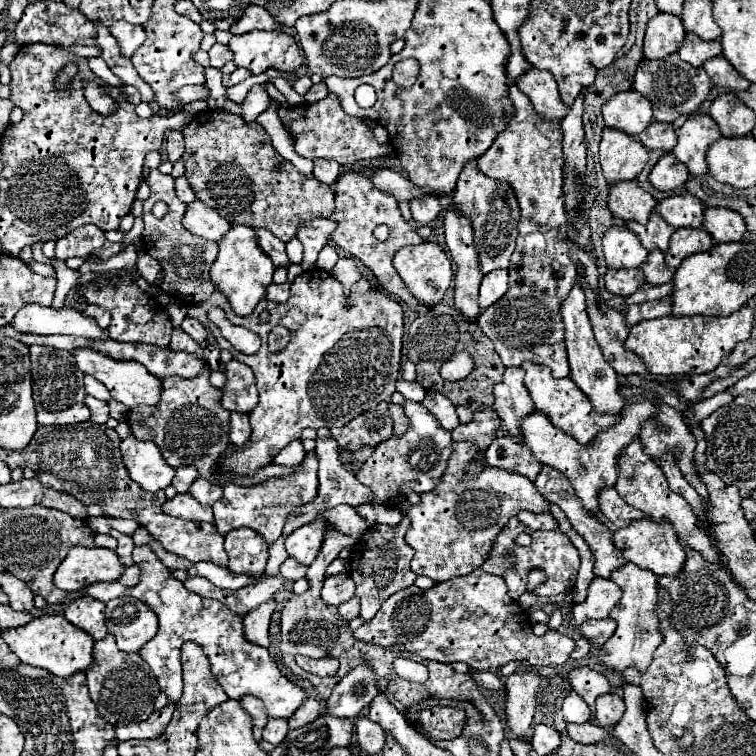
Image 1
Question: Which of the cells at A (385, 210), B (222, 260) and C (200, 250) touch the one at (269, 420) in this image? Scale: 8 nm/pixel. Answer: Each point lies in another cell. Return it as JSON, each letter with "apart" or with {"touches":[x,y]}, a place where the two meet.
{"A":{"touches":[396,298]},"B":{"touches":[232,307]},"C":{"touches":[204,300]}}

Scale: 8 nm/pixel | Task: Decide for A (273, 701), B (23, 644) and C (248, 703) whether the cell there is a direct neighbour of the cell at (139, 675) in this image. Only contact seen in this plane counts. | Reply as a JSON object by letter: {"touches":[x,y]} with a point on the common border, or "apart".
{"A":{"touches":[150,669]},"B":{"touches":[92,657]},"C":"apart"}

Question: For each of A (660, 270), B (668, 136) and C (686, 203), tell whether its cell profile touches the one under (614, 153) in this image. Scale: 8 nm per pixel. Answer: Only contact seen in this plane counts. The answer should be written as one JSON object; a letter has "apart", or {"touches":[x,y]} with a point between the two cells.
{"A":"apart","B":{"touches":[642,143]},"C":"apart"}

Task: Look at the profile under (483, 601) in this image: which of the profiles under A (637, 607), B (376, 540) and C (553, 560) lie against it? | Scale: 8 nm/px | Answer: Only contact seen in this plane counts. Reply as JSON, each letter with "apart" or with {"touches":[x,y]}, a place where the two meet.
{"A":"apart","B":{"touches":[386,600]},"C":{"touches":[503,578]}}

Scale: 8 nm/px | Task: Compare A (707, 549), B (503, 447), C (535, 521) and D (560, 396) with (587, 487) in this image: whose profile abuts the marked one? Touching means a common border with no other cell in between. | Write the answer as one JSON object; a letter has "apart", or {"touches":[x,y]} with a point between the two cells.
{"A":{"touches":[619,455]},"B":{"touches":[530,451]},"C":"apart","D":{"touches":[572,435]}}

